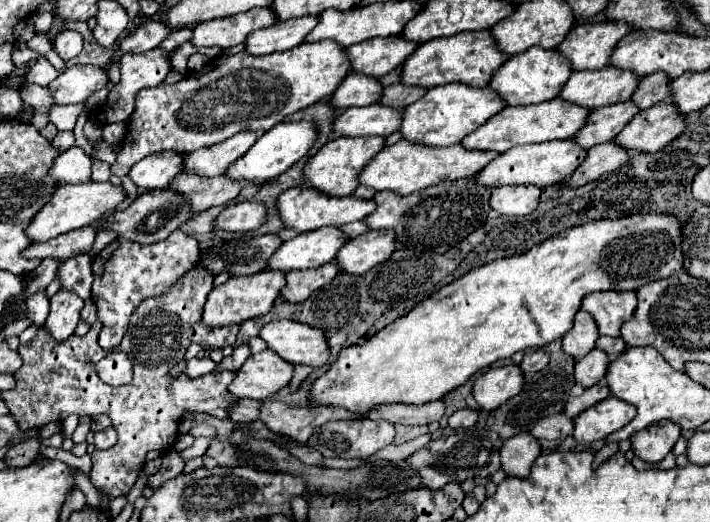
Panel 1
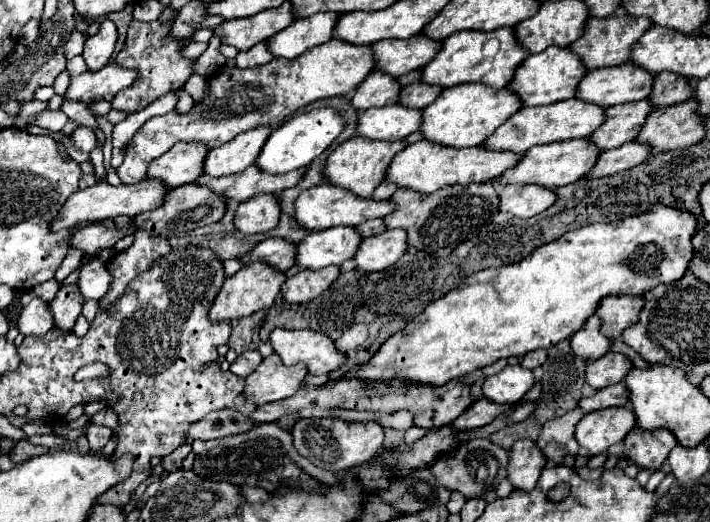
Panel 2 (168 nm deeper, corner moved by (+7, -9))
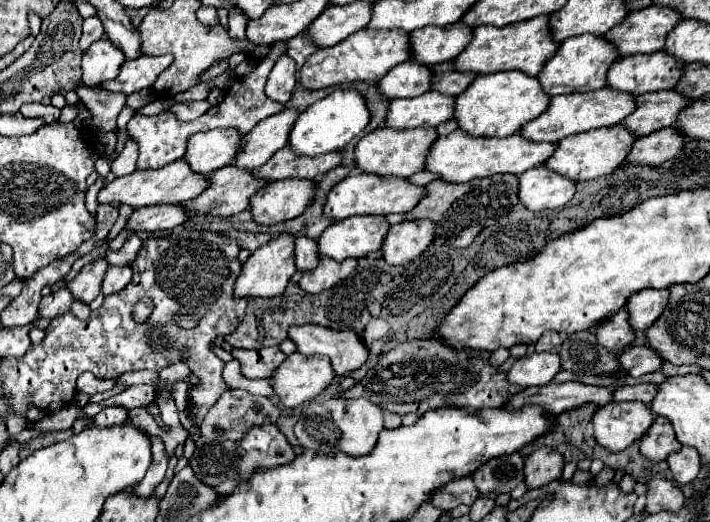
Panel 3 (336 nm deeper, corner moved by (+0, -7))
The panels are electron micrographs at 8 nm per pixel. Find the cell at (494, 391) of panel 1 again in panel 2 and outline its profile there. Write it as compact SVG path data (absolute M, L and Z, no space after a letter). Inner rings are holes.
M507 365L501 373L485 379L483 397L495 403L517 403L533 385L533 371L523 371L521 365Z

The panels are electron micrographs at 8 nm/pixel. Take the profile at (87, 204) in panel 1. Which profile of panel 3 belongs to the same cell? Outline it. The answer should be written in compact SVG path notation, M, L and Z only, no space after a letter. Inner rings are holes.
M174 161L164 169L150 169L148 173L134 171L104 185L98 193L98 203L102 205L130 205L130 207L150 207L150 205L178 205L204 191L204 175L194 173L186 161Z

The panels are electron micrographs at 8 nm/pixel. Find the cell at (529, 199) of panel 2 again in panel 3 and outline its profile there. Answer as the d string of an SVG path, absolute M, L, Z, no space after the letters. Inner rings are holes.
M542 165L532 167L520 175L518 197L530 211L564 207L572 199L574 191L576 191L574 181L560 177L550 169L546 171L542 169Z

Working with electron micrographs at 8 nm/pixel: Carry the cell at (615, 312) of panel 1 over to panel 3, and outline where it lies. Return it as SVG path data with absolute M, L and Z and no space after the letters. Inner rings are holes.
M642 289L642 291L634 293L626 301L630 327L634 331L648 329L648 325L652 325L656 321L656 317L660 317L666 301L668 301L668 289L664 289L664 291L660 291L660 289Z

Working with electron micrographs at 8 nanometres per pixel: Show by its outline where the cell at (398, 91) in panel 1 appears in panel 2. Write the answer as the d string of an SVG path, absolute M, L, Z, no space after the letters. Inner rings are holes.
M417 81L413 85L407 85L401 89L401 105L405 107L419 107L419 109L425 109L427 105L431 105L439 93L443 89L441 87L433 87L429 83L423 83L423 81Z

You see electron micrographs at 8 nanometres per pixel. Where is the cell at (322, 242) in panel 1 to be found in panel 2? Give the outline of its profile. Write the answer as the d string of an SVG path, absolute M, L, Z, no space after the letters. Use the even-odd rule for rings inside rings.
M331 227L325 231L309 233L297 245L297 265L301 269L341 265L357 253L361 239L363 237L355 227Z

